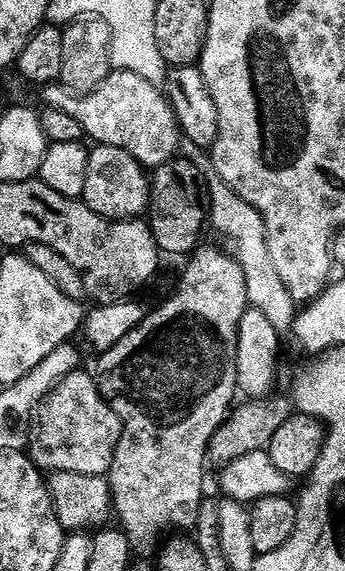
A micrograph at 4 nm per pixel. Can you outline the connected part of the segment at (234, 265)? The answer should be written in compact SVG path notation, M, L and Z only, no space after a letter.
M203 244L195 249L189 260L185 262L185 264L187 263L186 270L183 271L182 278L178 281L178 290L155 313L147 312L138 326L132 331L128 331L128 335L124 335L124 339L120 339L120 343L116 343L116 347L112 347L97 358L99 360L98 373L96 372L98 390L103 399L112 407L112 411L116 411L116 415L122 421L122 442L116 447L114 462L108 474L112 509L116 514L116 521L118 517L119 522L117 521L117 524L122 532L126 534L126 538L128 538L135 550L150 549L154 544L157 546L159 544L157 535L164 529L174 529L170 531L190 531L195 528L198 521L198 513L204 500L202 480L206 477L208 465L206 452L210 446L212 435L216 435L218 428L229 417L231 408L235 404L234 397L236 398L238 393L236 347L238 346L240 319L244 319L247 309L251 308L251 303L248 299L248 283L244 279L244 267L240 267L240 263L231 254L229 257L222 249L217 249L214 245L205 245Z

